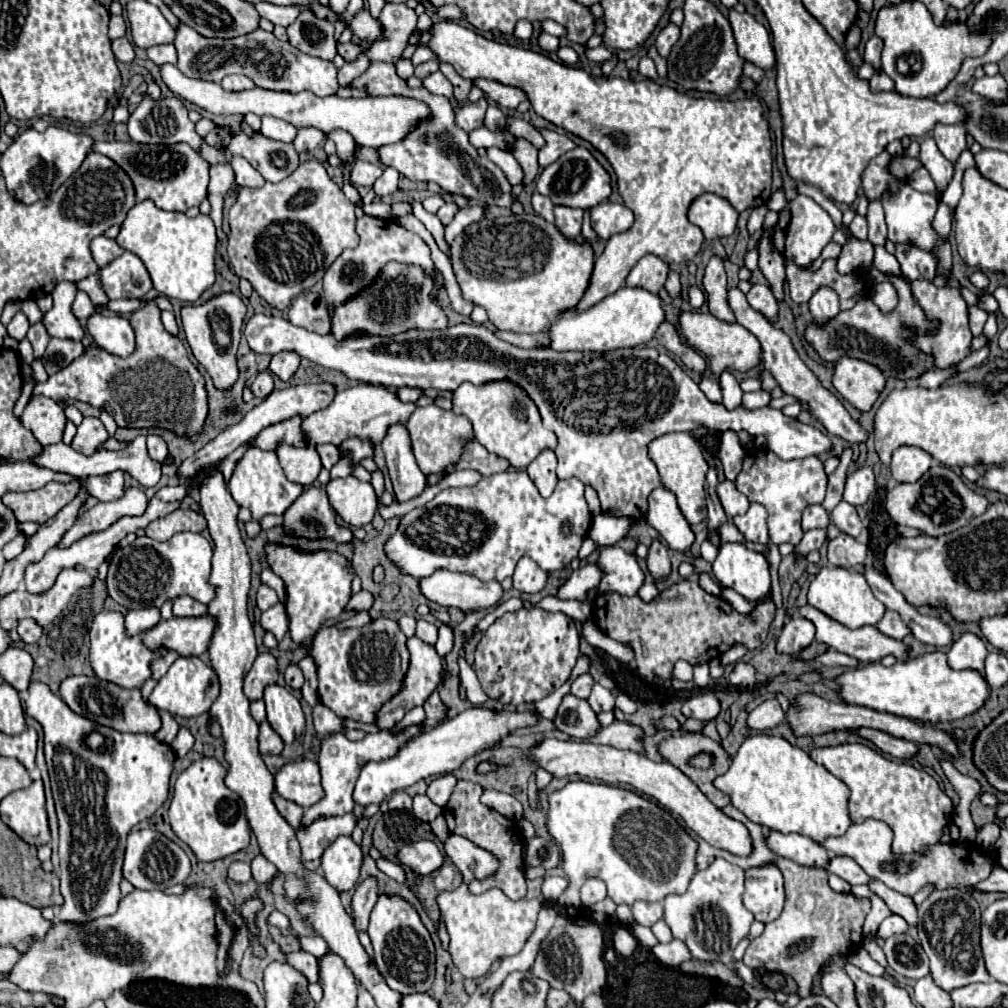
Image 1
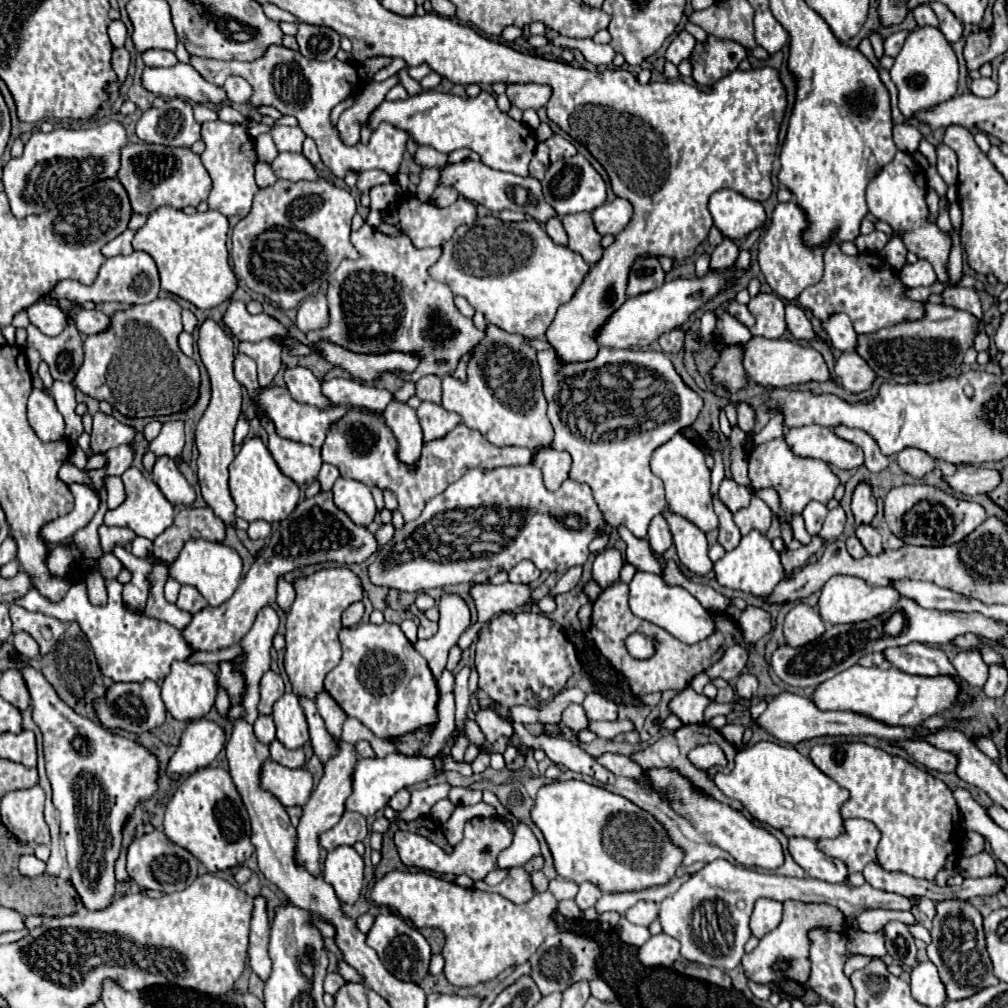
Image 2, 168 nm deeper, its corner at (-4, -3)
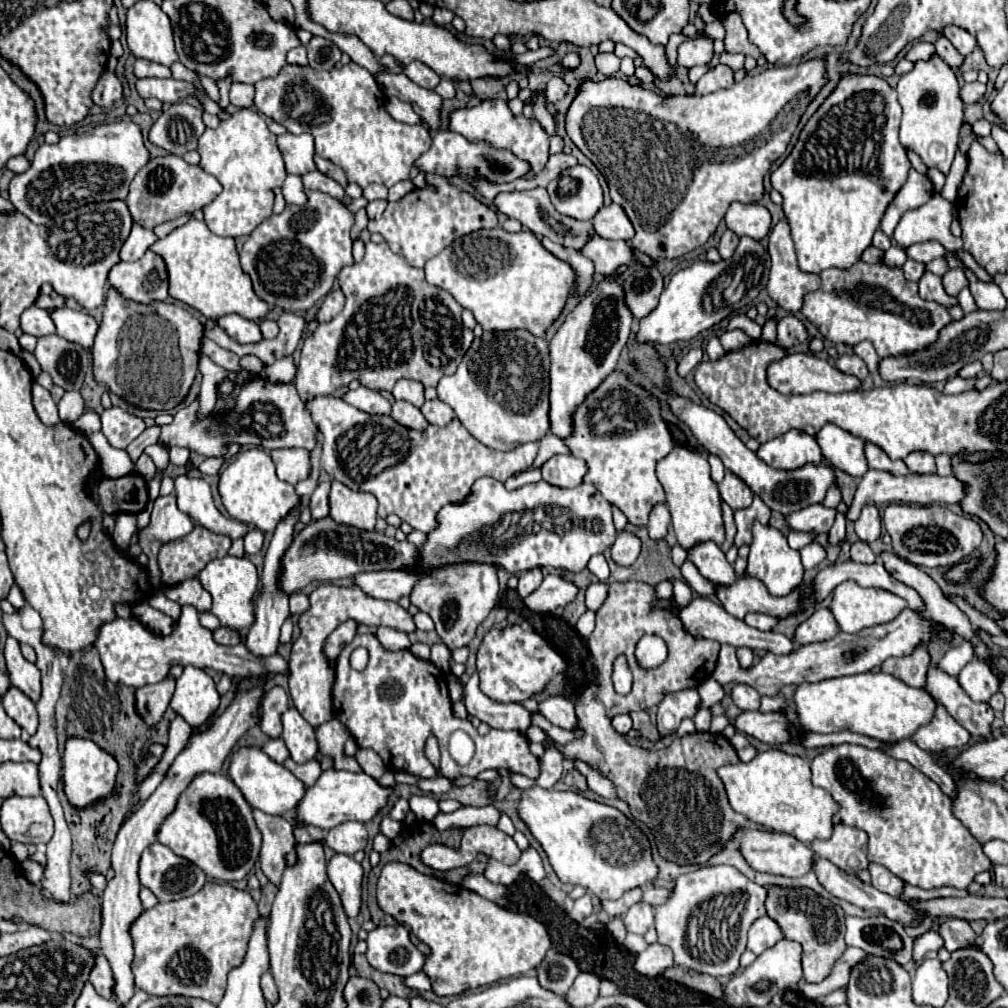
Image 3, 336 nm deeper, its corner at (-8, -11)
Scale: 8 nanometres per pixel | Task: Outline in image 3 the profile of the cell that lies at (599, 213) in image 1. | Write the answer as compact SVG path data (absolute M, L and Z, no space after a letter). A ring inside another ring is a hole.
M618 204L602 206L592 218L596 234L608 240L630 240L634 236L634 228Z

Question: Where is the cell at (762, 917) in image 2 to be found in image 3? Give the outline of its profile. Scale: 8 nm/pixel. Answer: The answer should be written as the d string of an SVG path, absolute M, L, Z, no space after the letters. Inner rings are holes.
M762 916L762 918L758 918L752 924L752 928L748 932L748 944L746 944L746 948L752 950L754 954L762 954L766 948L774 946L780 938L782 938L780 926L772 918Z

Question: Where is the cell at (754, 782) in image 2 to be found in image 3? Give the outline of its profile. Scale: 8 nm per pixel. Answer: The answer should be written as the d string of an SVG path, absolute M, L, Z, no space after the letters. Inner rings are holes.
M766 750L758 752L746 764L738 762L734 766L722 766L718 776L726 786L732 808L754 824L772 832L792 834L804 844L810 844L816 838L826 840L832 836L832 816L838 812L838 804L824 788L816 788L812 784L810 764L800 756Z

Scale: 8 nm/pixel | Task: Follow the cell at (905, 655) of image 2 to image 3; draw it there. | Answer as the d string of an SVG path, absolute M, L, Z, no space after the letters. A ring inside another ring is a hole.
M930 668L926 690L946 706L948 714L960 722L972 736L990 738L994 712L988 704L972 702L970 696L960 688L954 676L940 672L938 668Z

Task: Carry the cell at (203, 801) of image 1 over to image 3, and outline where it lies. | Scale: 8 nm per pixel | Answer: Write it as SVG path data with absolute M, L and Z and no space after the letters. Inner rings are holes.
M196 774L188 788L180 794L174 812L162 822L156 840L174 854L190 860L206 876L214 880L242 880L252 868L260 852L262 836L254 824L252 808L242 792L224 774Z

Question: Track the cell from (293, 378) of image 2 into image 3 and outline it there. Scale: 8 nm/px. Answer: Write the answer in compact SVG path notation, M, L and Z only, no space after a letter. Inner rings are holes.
M318 396L312 402L308 402L306 408L312 414L312 420L318 424L320 432L324 434L322 468L330 474L330 478L346 484L350 490L362 490L374 494L378 500L380 518L386 520L388 514L396 514L402 522L408 522L414 530L426 534L432 532L432 528L436 528L436 512L440 512L444 504L462 504L468 498L468 492L472 492L472 484L478 478L490 476L494 480L506 482L514 472L526 470L538 454L536 442L520 444L518 448L508 452L488 448L480 444L460 424L458 418L454 418L446 426L428 424L426 430L412 430L412 428L404 428L402 424L396 424L392 416L370 416L366 412L360 412L358 408L350 406L348 402L336 396Z

